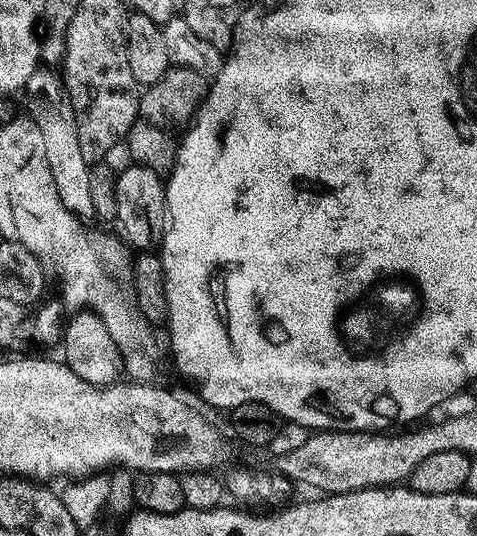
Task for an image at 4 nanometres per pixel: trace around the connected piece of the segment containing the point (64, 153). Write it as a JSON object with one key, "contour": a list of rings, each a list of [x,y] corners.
{"contour":[[[44,65],[34,69],[27,79],[24,87],[25,95],[29,101],[27,103],[27,113],[32,121],[42,132],[44,155],[47,157],[48,165],[51,167],[52,178],[55,179],[56,190],[59,191],[59,197],[63,205],[82,219],[93,217],[93,208],[91,207],[91,195],[88,190],[88,180],[90,179],[90,164],[83,159],[83,153],[79,146],[78,121],[76,106],[72,102],[68,89],[65,86],[62,74],[57,70],[49,69]]]}

